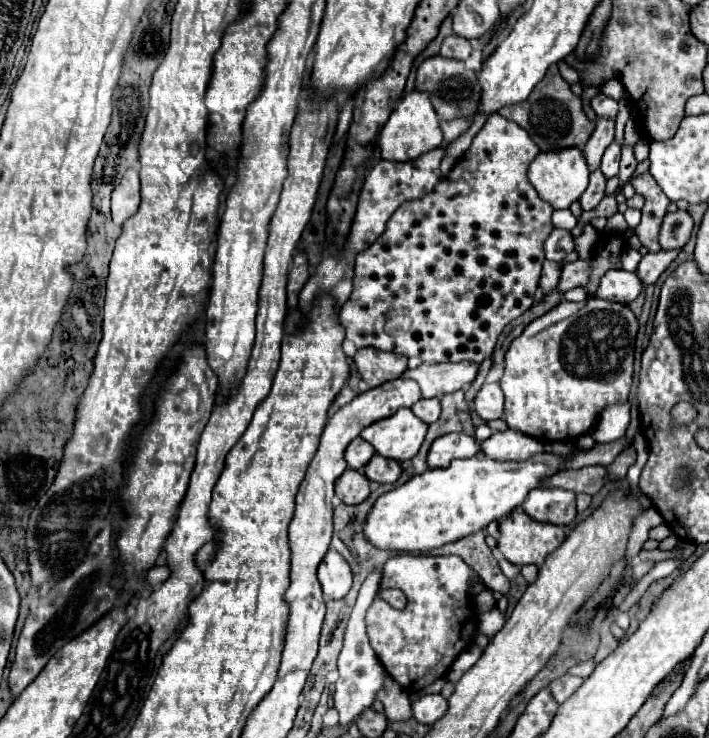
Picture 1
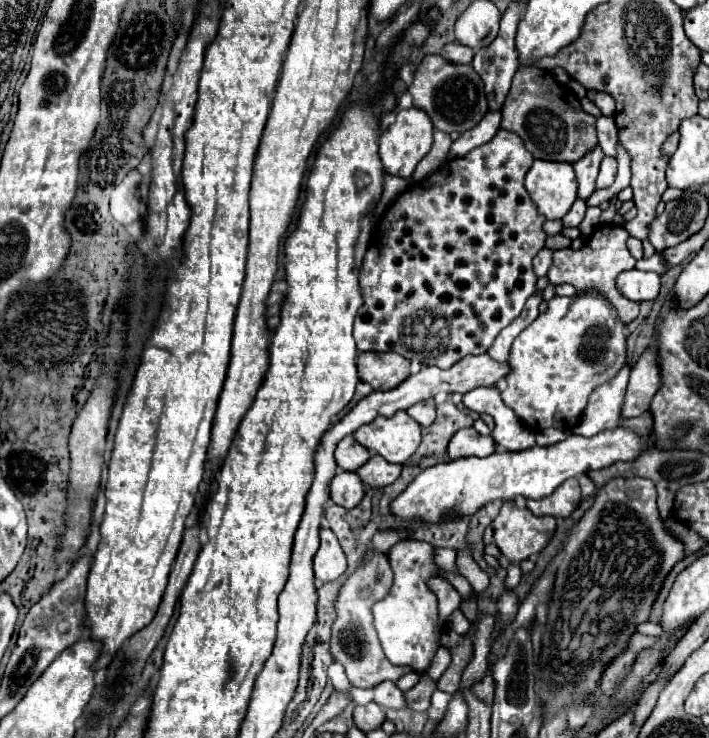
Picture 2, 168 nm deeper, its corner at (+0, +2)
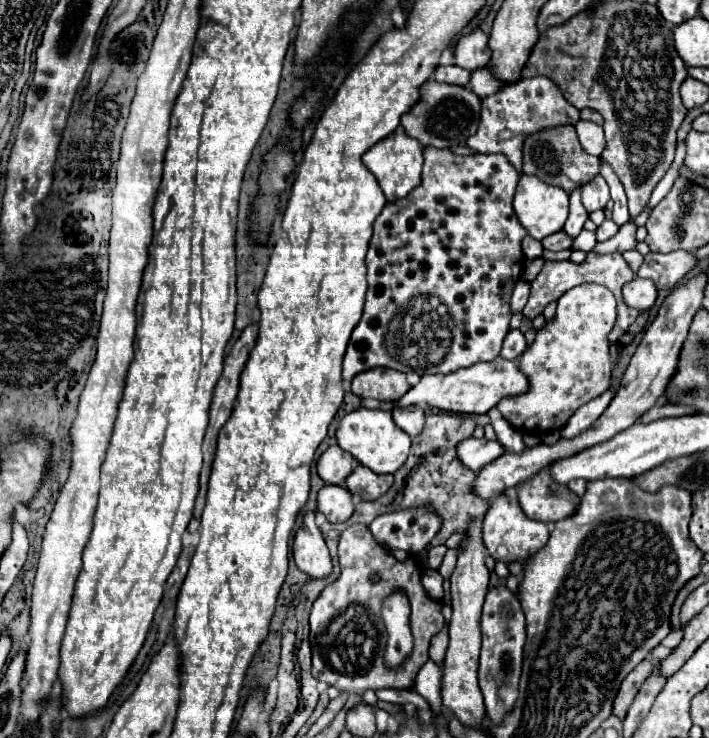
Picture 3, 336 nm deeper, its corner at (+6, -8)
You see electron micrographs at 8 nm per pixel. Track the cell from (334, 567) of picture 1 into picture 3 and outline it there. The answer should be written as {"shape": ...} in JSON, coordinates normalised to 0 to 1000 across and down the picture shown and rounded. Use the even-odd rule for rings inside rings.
{"shape":[[[443,694],[429,699],[429,710],[417,721],[412,753],[417,767],[437,783],[463,783],[468,778],[468,756],[451,715],[443,710]]]}

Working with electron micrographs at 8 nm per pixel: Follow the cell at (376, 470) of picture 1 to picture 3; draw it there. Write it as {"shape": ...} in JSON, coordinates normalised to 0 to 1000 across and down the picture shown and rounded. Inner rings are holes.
{"shape":[[[502,631],[502,637],[488,648],[488,661],[505,669],[511,678],[530,678],[547,667],[547,653],[536,642],[525,642],[516,631]]]}

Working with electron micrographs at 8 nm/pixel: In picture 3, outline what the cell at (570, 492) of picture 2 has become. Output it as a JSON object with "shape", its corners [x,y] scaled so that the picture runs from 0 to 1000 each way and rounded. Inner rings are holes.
{"shape":[[[759,640],[731,659],[731,678],[739,696],[762,707],[787,707],[807,699],[818,675],[801,661],[781,656],[770,640]]]}

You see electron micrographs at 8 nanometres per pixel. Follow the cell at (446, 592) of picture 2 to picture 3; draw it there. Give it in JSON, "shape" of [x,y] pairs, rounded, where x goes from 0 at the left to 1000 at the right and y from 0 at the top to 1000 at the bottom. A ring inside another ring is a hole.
{"shape":[[[511,710],[494,713],[477,737],[482,778],[474,789],[457,797],[446,810],[437,832],[437,873],[440,873],[440,913],[446,921],[477,932],[485,940],[511,940],[516,935],[539,932],[581,932],[587,913],[604,897],[604,878],[609,862],[626,851],[623,818],[609,813],[592,789],[592,764],[587,756],[561,762],[547,745],[533,740],[522,718]],[[570,797],[581,821],[578,848],[587,862],[584,883],[567,902],[547,908],[542,902],[544,851],[536,837],[539,813],[556,799]],[[595,889],[595,892],[592,892]],[[480,900],[485,905],[480,908]]]}

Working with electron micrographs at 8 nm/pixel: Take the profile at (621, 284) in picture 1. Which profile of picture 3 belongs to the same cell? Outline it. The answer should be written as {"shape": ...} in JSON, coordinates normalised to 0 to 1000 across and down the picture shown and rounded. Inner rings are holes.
{"shape":[[[894,377],[891,382],[880,385],[880,409],[889,417],[897,417],[903,423],[917,420],[925,409],[925,388],[920,379],[906,379],[906,377]]]}

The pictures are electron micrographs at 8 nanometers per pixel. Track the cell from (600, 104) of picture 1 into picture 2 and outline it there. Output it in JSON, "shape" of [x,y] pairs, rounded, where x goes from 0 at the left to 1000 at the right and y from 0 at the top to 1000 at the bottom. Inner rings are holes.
{"shape":[[[846,157],[843,160],[843,198],[849,201],[852,211],[869,214],[869,173],[866,173],[866,160],[863,157]]]}

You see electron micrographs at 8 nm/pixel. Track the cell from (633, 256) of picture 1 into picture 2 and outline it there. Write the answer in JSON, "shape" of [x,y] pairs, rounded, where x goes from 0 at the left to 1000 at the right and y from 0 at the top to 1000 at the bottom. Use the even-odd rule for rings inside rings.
{"shape":[[[922,341],[917,350],[900,352],[900,355],[897,355],[897,363],[900,363],[900,366],[920,366],[920,369],[925,369],[925,371],[937,371],[937,369],[942,366],[942,360],[939,360],[939,355],[937,355],[937,350],[934,350],[931,341]]]}

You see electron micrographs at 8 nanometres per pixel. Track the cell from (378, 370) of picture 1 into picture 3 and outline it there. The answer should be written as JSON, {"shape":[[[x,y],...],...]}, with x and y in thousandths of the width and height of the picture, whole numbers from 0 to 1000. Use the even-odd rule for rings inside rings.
{"shape":[[[522,499],[496,512],[496,531],[508,539],[559,545],[578,528],[573,507],[550,499]]]}

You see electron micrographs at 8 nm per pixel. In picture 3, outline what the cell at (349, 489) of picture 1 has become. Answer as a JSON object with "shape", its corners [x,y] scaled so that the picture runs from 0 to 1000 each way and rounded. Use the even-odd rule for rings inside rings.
{"shape":[[[460,656],[449,667],[449,694],[454,694],[465,707],[488,707],[499,694],[496,669],[485,659]]]}

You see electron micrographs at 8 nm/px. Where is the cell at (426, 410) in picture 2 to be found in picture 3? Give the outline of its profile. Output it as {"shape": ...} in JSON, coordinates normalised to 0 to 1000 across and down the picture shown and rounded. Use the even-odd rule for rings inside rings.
{"shape":[[[575,550],[575,553],[556,553],[553,556],[556,572],[575,588],[587,591],[592,583],[598,583],[598,556],[592,550]]]}

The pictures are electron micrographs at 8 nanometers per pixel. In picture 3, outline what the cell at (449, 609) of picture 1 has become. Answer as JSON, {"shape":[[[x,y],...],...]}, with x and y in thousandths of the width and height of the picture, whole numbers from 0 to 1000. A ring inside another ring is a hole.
{"shape":[[[559,797],[539,816],[539,840],[547,856],[542,897],[547,905],[559,905],[584,881],[584,862],[578,854],[578,816],[567,797]]]}

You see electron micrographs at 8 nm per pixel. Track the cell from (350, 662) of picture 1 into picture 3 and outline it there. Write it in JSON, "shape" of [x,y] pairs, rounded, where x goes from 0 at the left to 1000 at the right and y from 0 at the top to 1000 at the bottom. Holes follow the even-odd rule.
{"shape":[[[604,688],[547,694],[522,710],[522,721],[536,740],[544,740],[544,745],[573,745],[578,751],[598,745],[618,718],[621,699]]]}

